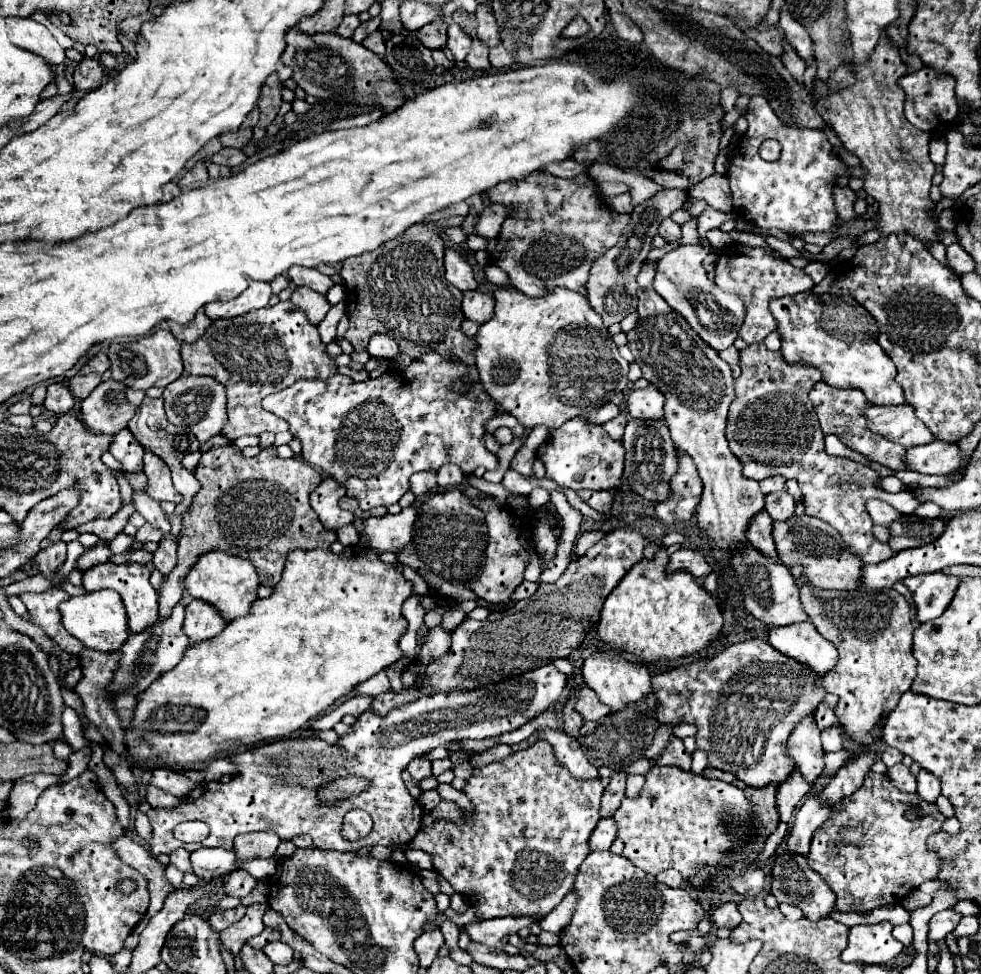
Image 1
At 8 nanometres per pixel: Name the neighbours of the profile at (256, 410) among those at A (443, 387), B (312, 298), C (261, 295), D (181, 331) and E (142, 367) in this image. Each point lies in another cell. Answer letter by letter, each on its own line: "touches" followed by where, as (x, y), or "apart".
A: touches (287, 387)
B: touches (303, 311)
C: touches (239, 315)
D: touches (198, 337)
E: touches (181, 358)

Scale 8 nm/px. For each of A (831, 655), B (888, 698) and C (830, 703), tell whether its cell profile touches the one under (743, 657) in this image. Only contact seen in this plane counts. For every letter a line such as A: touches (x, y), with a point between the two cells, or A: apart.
A: touches (792, 657)
B: touches (822, 685)
C: touches (819, 704)

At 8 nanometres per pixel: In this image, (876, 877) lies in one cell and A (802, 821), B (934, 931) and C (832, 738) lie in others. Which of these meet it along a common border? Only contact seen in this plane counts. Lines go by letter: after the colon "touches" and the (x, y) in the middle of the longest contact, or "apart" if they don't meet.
A: touches (811, 839)
B: apart
C: apart

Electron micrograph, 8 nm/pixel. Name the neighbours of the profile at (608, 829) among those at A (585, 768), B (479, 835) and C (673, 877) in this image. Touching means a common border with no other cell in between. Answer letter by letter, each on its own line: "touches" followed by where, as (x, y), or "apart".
A: apart
B: touches (591, 834)
C: apart

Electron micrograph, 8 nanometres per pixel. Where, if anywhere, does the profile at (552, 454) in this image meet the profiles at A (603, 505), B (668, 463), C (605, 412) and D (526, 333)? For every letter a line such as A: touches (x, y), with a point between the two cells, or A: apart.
A: touches (595, 489)
B: touches (624, 461)
C: touches (591, 425)
D: touches (568, 421)

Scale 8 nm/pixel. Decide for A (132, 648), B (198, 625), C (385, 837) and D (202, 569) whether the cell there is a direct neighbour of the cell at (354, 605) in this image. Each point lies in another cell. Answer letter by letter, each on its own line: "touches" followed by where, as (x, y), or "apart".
A: touches (149, 685)
B: touches (210, 637)
C: touches (264, 742)
D: touches (244, 615)

